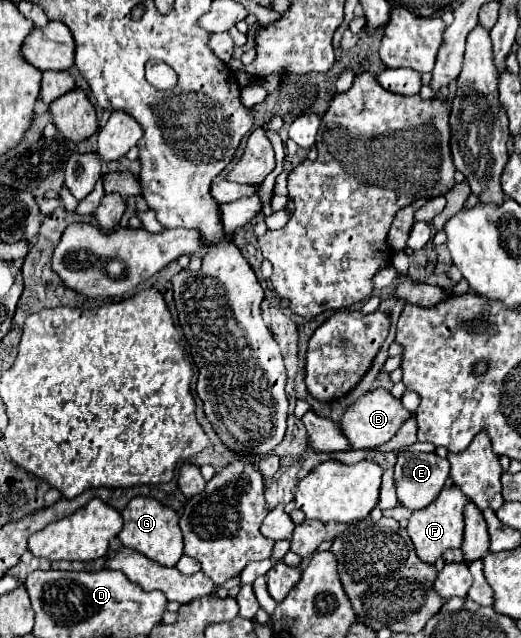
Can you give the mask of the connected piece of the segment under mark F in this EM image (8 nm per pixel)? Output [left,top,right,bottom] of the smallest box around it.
[409,485,467,565]

